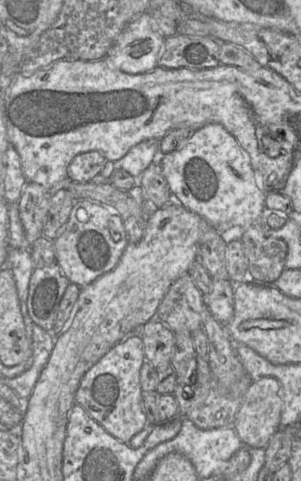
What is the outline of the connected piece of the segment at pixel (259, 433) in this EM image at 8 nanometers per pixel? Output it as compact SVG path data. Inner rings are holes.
M263 377L249 386L232 427L246 446L265 448L280 428L281 411L279 381L274 377Z

